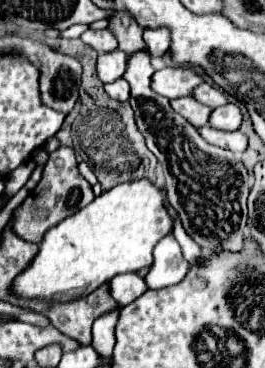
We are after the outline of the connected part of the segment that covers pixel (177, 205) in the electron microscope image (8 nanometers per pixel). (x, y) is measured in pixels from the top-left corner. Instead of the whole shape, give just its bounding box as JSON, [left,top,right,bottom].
[123,50,249,252]

